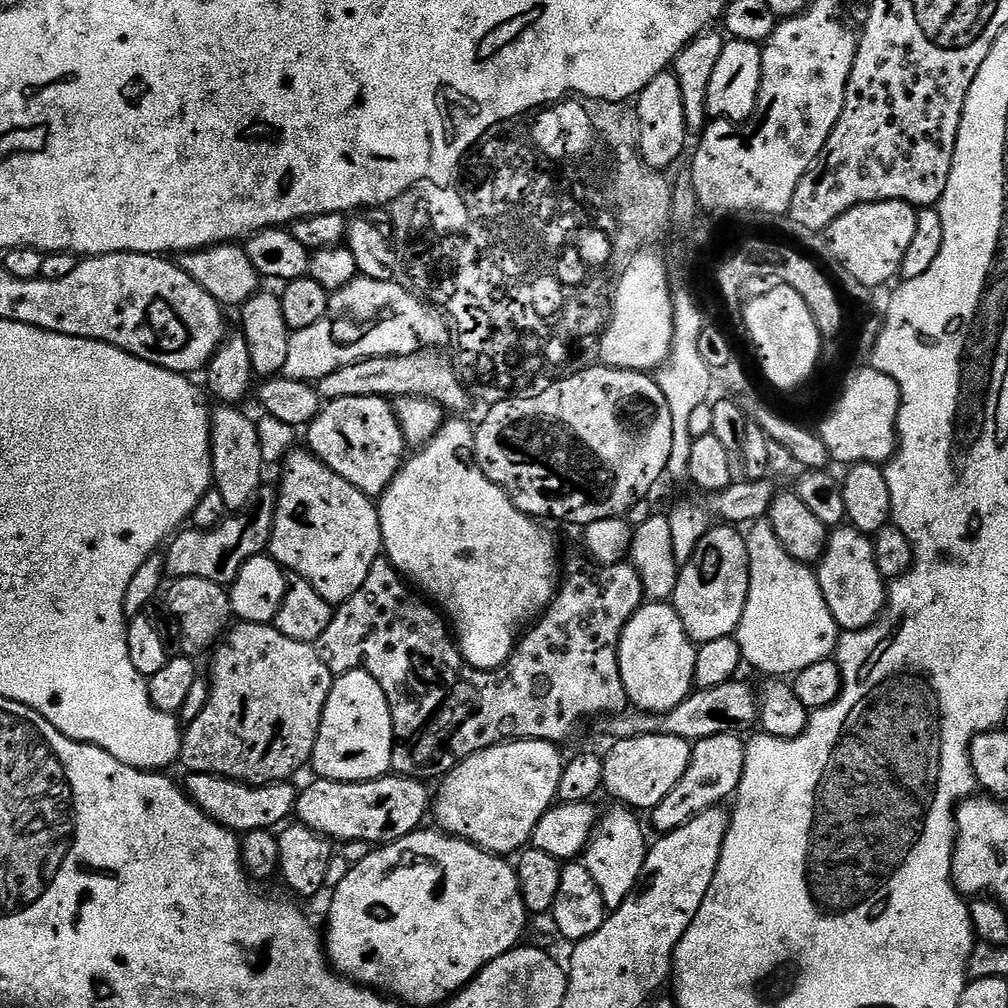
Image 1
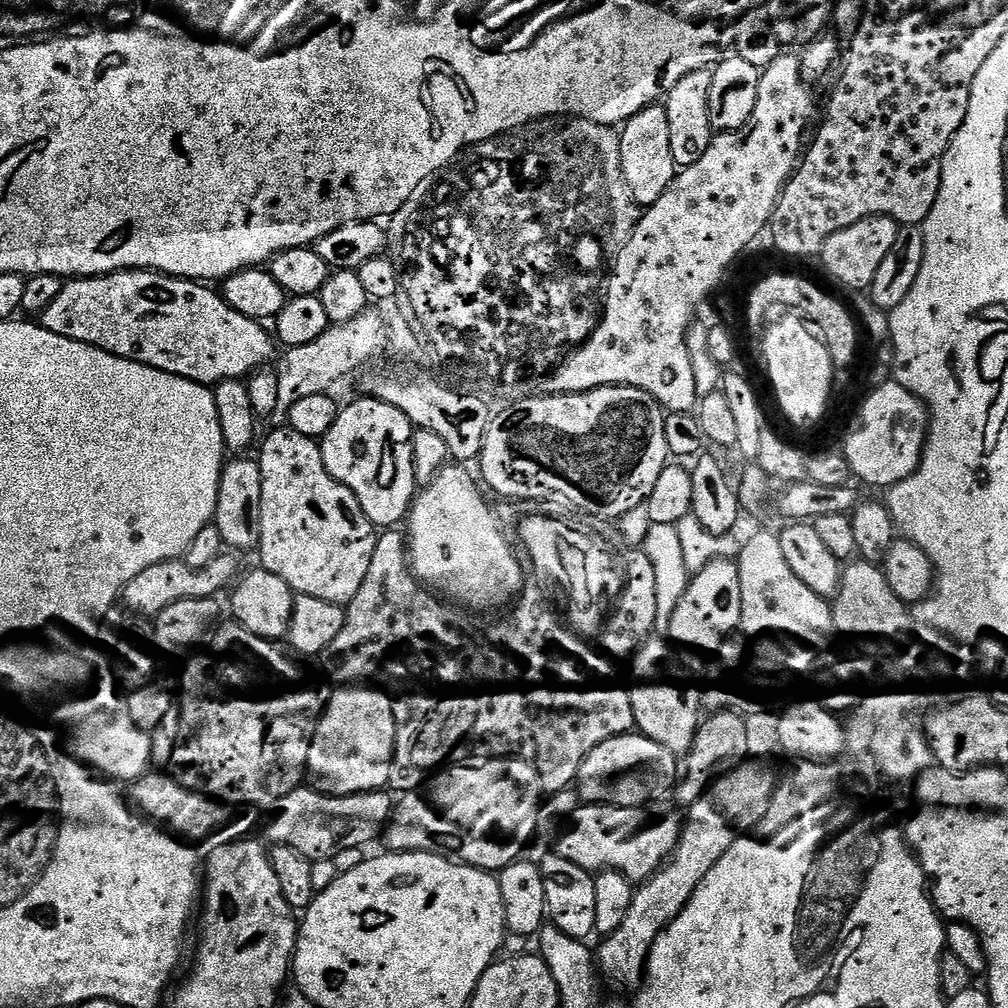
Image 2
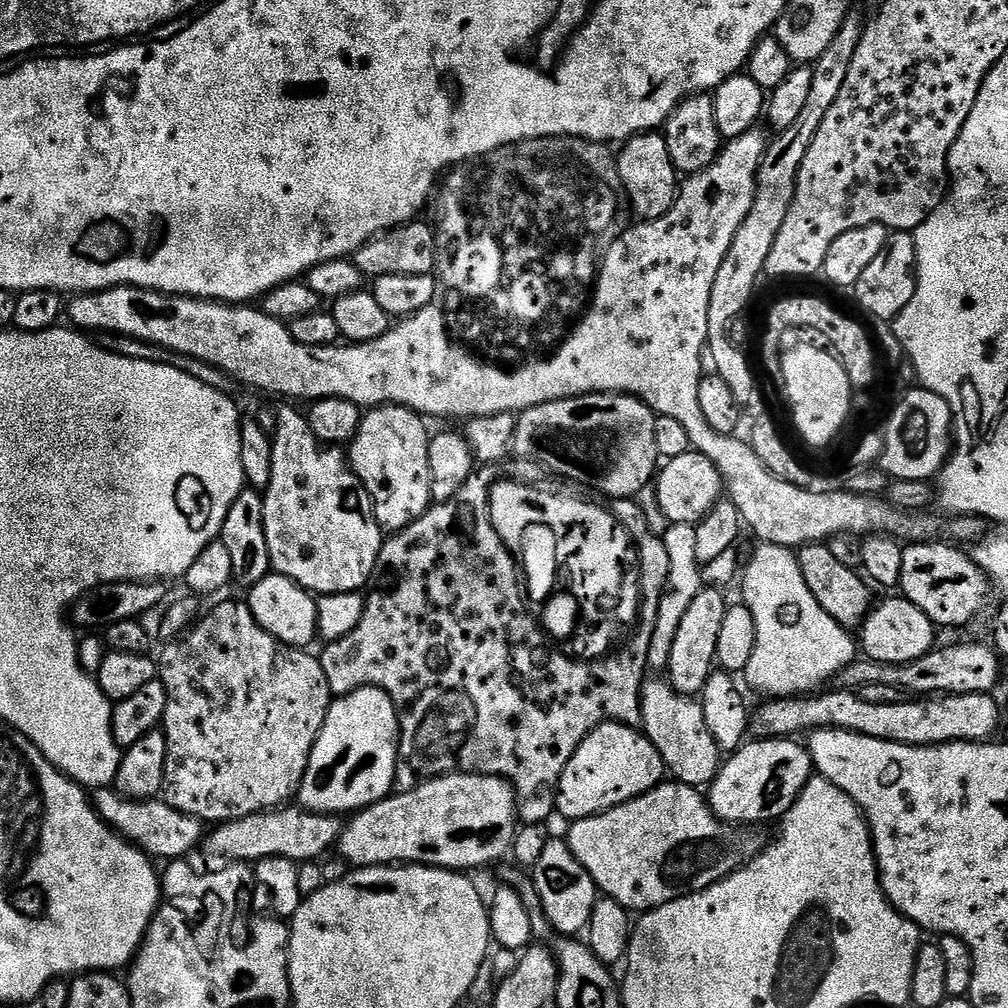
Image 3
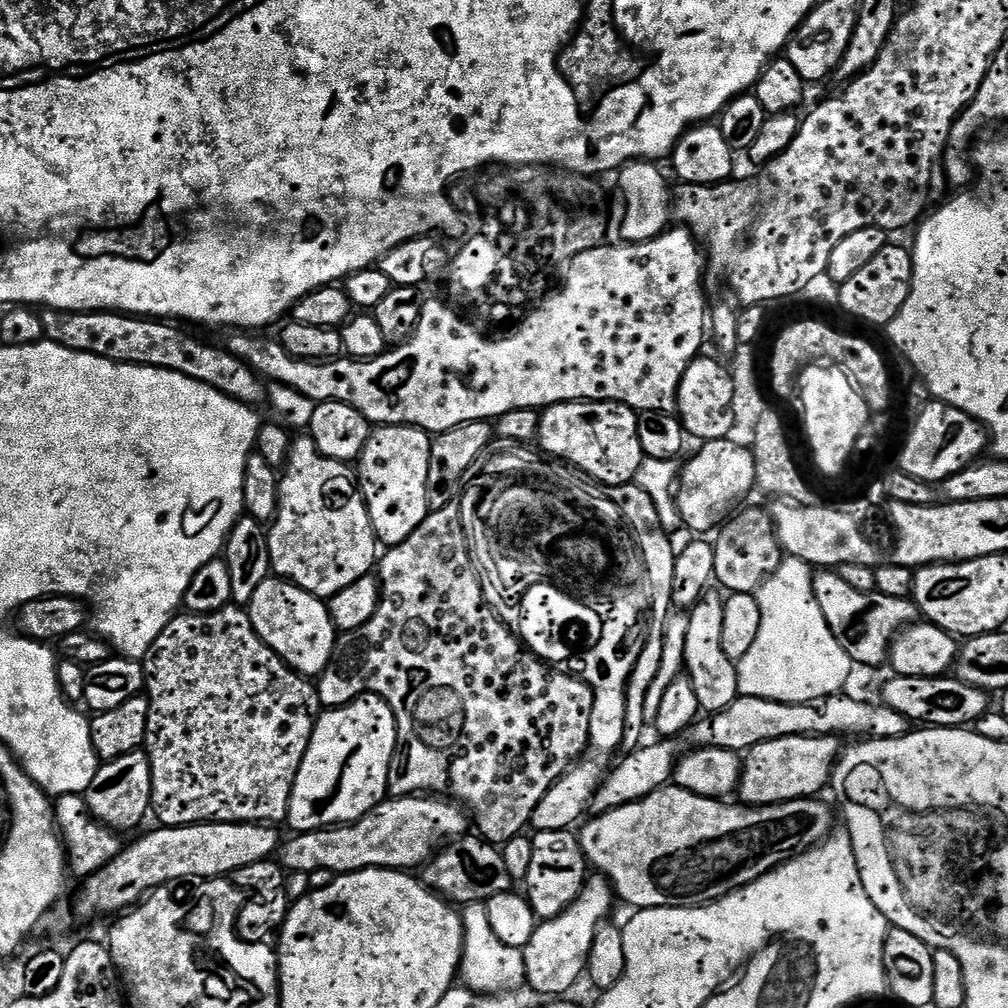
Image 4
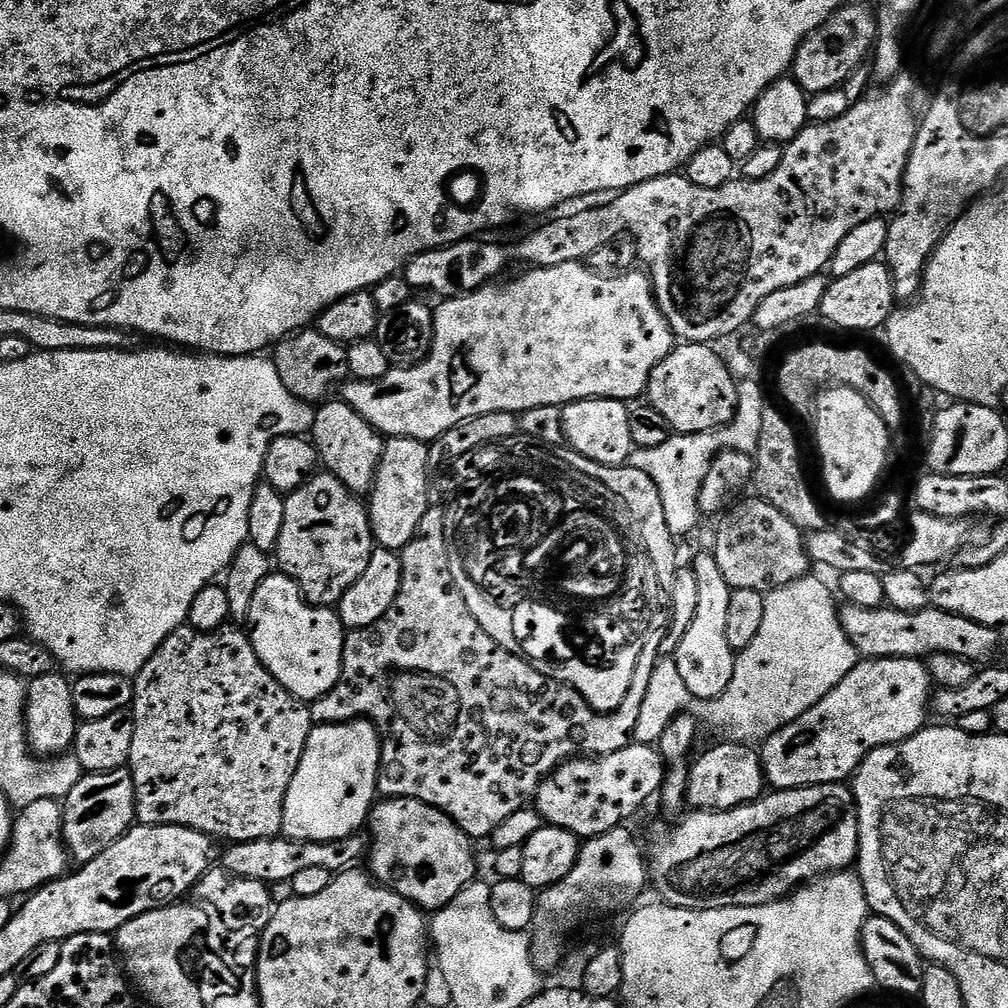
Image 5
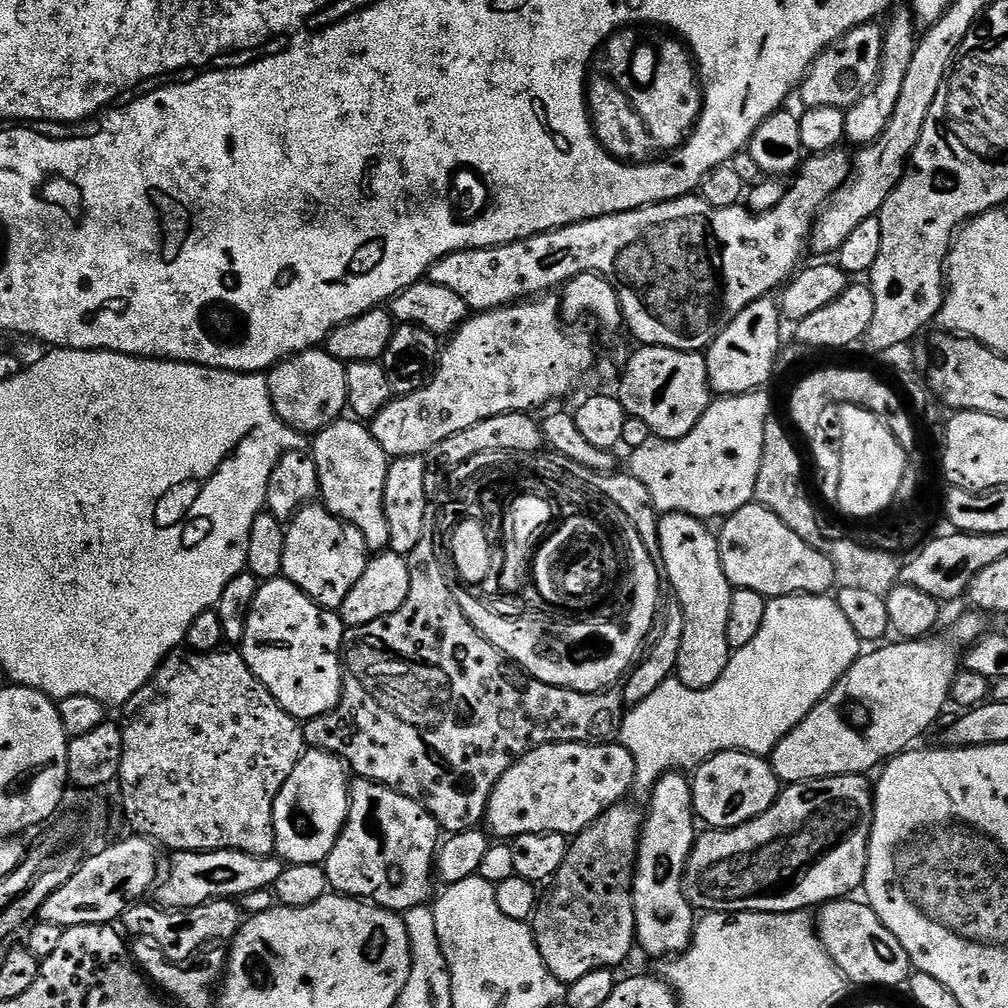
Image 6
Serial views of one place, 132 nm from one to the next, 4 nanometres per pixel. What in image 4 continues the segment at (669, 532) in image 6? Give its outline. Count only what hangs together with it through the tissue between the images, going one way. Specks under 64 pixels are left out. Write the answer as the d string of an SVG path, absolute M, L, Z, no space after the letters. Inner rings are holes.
M709 591L700 603L687 613L689 630L686 633L683 665L690 682L694 682L694 694L698 694L701 709L708 714L721 712L740 695L736 664L730 658L726 658L726 650L722 650L722 610L725 597L719 591L715 591Z

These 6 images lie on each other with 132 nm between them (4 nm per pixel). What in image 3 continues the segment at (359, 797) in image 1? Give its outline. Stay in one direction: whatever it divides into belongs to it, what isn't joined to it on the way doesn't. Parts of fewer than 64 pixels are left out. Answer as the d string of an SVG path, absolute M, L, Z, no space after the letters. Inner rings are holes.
M281 806L250 814L237 820L217 823L207 833L206 849L212 856L225 856L228 862L255 862L262 858L290 858L297 862L319 861L327 848L340 838L342 820L327 812L305 812L296 806Z

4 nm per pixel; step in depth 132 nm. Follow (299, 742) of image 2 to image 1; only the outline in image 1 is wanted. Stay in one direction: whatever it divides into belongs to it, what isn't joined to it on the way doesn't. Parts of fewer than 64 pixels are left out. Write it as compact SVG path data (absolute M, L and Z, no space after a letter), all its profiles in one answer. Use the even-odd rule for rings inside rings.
M240 622L235 626L237 628L232 628L211 653L208 701L202 714L198 714L183 733L179 763L185 764L189 773L205 772L241 780L244 784L283 784L311 761L334 677L326 662L318 658L313 645L286 638L286 634L272 624Z

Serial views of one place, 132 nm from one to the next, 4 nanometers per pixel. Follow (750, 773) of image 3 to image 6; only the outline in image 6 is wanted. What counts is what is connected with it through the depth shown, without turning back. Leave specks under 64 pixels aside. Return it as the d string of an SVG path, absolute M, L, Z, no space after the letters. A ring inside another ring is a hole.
M976 610L967 611L953 622L948 636L901 639L896 642L900 644L885 643L873 647L873 652L861 654L814 710L773 750L770 763L781 785L827 776L863 776L871 773L871 768L879 769L892 757L909 751L949 707L952 683L962 664L962 650L985 635L980 617L983 615Z

